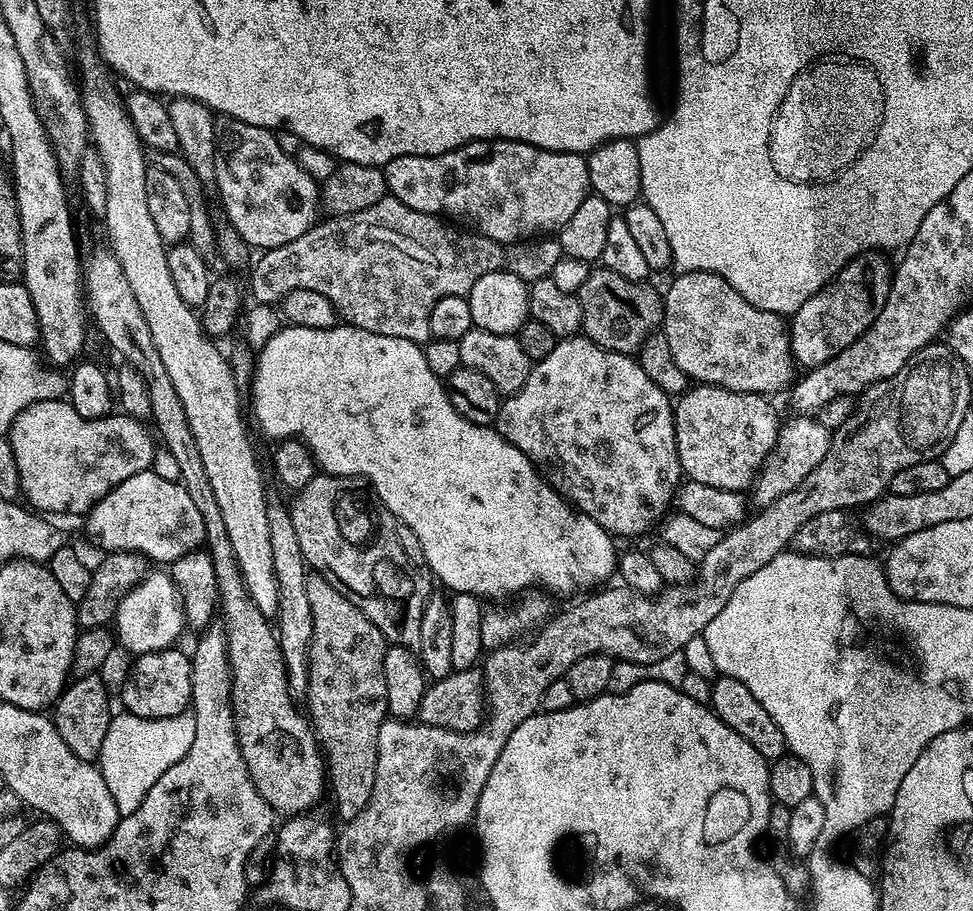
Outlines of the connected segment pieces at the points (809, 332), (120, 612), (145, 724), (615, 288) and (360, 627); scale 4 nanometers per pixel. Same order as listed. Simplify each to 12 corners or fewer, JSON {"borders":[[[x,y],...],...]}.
{"borders":[[[861,252],[791,316],[788,345],[816,368],[872,325],[892,273]],[[149,571],[119,597],[114,632],[136,656],[186,628],[171,575]],[[120,714],[98,745],[117,813],[190,750],[184,714]],[[593,267],[578,293],[583,335],[639,353],[661,293]],[[307,577],[308,716],[336,808],[370,791],[382,633]]]}

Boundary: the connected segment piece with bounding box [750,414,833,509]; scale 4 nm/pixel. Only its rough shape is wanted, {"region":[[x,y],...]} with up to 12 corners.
{"region":[[812,414],[781,423],[750,485],[757,509],[797,488],[832,445]]}

